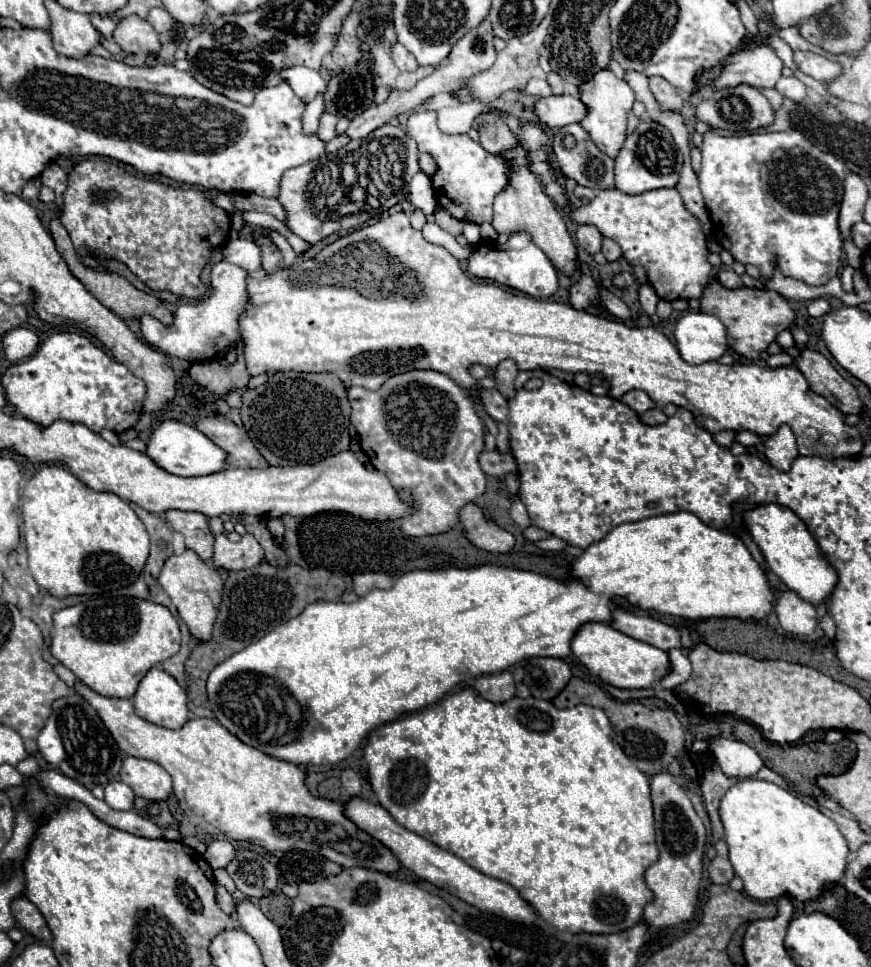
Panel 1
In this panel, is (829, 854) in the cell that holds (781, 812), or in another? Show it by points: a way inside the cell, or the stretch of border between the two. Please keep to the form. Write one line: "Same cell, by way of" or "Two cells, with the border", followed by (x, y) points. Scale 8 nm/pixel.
Same cell, by way of (805, 831)

